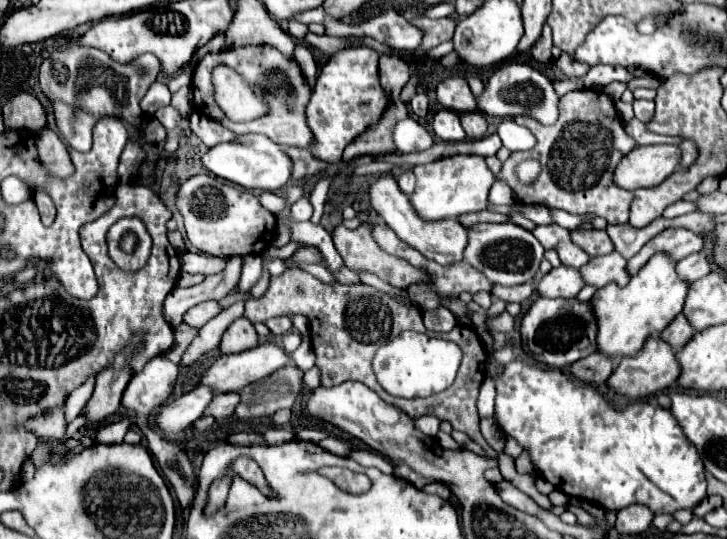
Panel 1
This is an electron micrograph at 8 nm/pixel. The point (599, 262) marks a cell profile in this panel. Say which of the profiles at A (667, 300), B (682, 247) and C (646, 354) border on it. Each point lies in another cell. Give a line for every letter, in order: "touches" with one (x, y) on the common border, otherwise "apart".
A: touches (616, 283)
B: touches (627, 269)
C: apart

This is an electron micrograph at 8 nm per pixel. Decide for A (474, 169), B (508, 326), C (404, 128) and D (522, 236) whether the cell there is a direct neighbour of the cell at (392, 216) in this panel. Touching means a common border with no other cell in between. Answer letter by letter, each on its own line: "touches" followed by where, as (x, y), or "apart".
A: touches (425, 219)
B: apart
C: apart
D: touches (466, 245)

